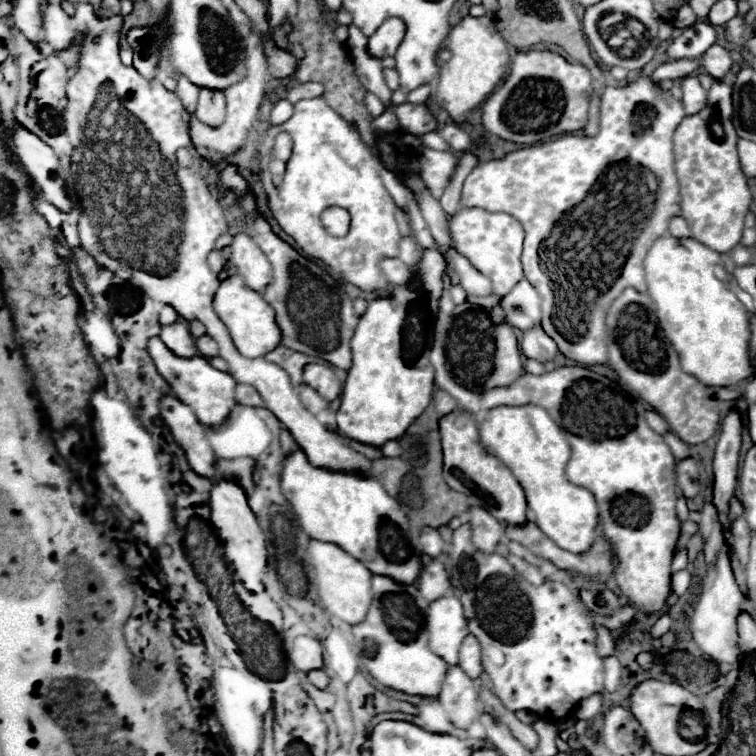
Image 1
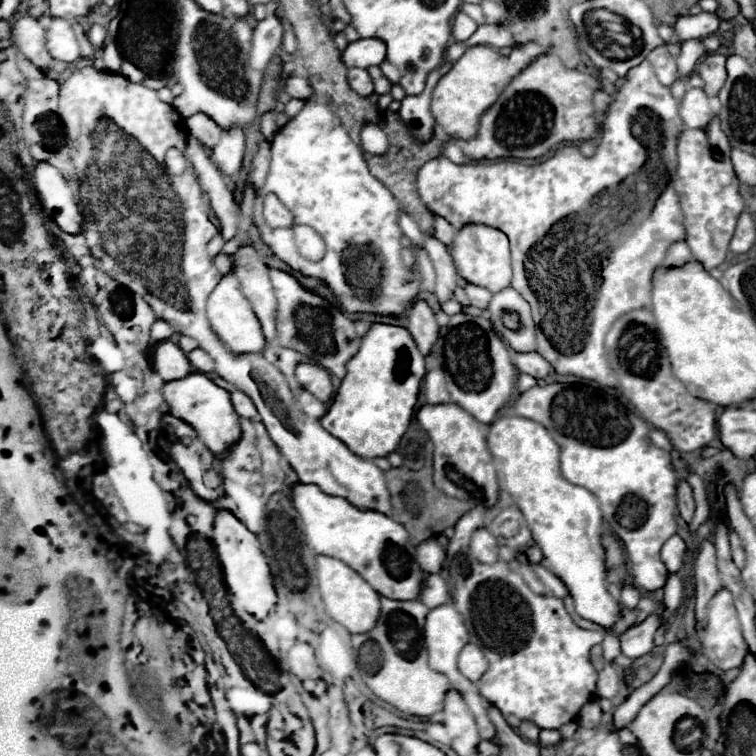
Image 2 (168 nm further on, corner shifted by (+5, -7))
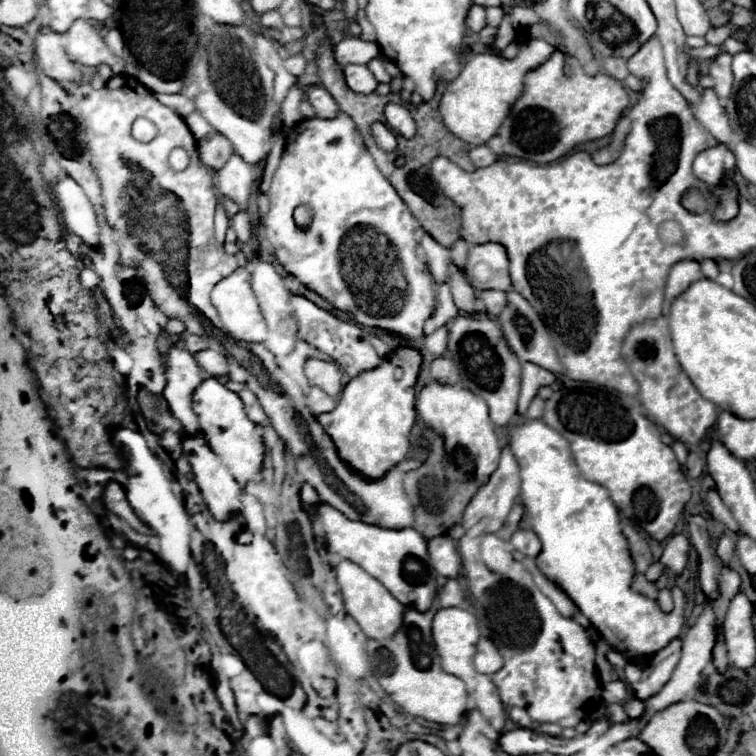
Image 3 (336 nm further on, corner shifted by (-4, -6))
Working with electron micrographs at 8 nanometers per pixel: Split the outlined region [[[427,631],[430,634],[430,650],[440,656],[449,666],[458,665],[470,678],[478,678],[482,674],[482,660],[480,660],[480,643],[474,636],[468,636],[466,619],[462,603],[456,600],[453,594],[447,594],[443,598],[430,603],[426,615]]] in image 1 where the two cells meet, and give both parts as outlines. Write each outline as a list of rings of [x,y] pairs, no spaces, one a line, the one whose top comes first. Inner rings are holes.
[[[453,594],[430,603],[426,615],[430,650],[449,666],[459,664],[459,649],[468,637],[462,603]]]
[[[468,636],[459,649],[459,664],[462,671],[470,678],[478,678],[482,674],[482,660],[480,660],[480,643],[474,636]]]

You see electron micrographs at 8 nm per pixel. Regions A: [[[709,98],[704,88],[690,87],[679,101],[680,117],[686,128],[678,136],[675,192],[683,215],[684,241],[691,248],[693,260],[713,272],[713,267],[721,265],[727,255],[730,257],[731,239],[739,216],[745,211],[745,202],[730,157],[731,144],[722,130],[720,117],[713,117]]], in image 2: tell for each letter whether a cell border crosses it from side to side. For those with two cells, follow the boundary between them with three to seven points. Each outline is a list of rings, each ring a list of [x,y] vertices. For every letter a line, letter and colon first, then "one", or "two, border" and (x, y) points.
A: two, border (713, 117), (701, 128), (686, 128)

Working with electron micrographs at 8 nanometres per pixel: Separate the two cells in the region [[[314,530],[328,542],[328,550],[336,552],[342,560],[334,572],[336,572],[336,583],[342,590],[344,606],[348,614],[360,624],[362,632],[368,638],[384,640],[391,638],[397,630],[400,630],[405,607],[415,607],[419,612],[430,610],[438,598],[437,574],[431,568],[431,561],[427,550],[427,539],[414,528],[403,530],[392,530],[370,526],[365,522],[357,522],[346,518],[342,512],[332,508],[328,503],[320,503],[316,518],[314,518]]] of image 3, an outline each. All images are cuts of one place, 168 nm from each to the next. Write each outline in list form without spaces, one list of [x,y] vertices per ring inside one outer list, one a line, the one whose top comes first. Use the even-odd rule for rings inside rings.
[[[320,503],[314,518],[314,530],[318,530],[318,534],[328,542],[330,552],[336,552],[340,558],[346,558],[363,568],[380,581],[404,607],[415,607],[419,612],[424,612],[430,610],[437,600],[437,574],[431,568],[428,540],[416,529],[392,530],[370,526],[368,523],[346,518],[328,503]]]
[[[342,560],[336,568],[336,583],[342,590],[344,596],[344,606],[348,610],[348,614],[360,624],[362,632],[368,638],[376,638],[376,640],[384,640],[384,638],[391,638],[397,630],[400,630],[403,619],[405,607],[399,600],[396,600],[384,585],[377,581],[376,578],[370,576],[363,568],[350,562],[350,560]]]

